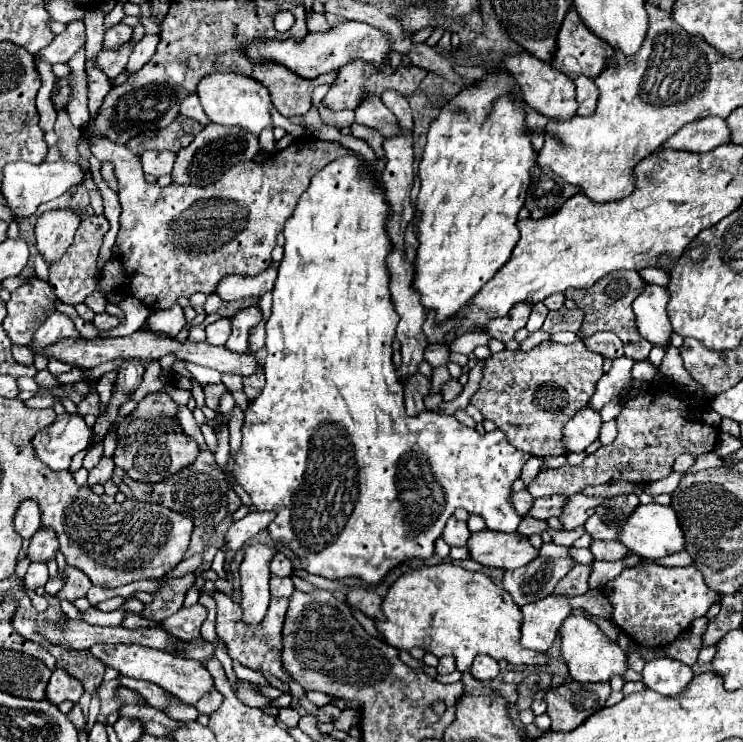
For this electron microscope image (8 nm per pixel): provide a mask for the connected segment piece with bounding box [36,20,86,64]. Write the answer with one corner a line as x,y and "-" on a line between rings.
80,20
70,22
66,32
56,36
50,46
46,46
44,50
40,50
40,54
36,54
36,60
48,62
48,64
68,62
84,42
86,42
86,38
84,38
84,22
80,22

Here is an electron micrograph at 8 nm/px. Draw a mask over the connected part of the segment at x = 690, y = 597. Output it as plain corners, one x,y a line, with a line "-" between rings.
640,560
636,566
624,568
602,588
602,594
612,604
610,620
644,648
668,646
694,618
704,616
708,608
720,600
720,596
706,586
696,566
670,568
660,566
654,560

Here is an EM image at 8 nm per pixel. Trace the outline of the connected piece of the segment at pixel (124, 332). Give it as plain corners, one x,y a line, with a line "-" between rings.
127,296
119,302
118,307
126,314
125,321
109,331
101,331
101,338
124,337
140,329
150,315
150,309
132,296

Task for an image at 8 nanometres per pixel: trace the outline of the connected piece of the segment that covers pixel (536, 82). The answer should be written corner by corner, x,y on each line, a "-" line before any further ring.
518,54
518,56
510,56
504,58
504,68
508,72
512,72
516,76
516,82
524,94
524,102
538,110
542,116
552,118
552,120
572,120
576,116
578,104
574,100
574,82
564,78
564,74
560,74
558,70
552,70
552,66
548,66
548,62
538,60
532,54

